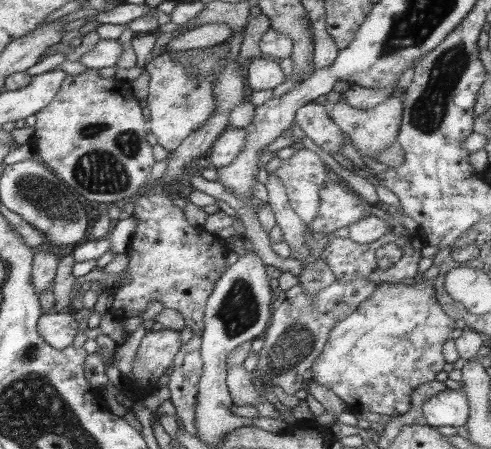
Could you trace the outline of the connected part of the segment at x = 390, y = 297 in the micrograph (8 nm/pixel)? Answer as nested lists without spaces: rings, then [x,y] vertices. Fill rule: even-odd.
[[[375,282],[373,294],[363,300],[353,314],[329,330],[327,344],[321,354],[313,360],[311,370],[307,372],[307,380],[315,382],[321,388],[331,390],[353,414],[379,414],[379,416],[403,416],[409,412],[411,394],[421,384],[429,384],[435,380],[435,374],[443,368],[441,348],[443,342],[449,340],[453,330],[453,320],[443,314],[445,310],[437,302],[435,284],[431,282],[415,282],[415,284],[391,284],[391,282]]]

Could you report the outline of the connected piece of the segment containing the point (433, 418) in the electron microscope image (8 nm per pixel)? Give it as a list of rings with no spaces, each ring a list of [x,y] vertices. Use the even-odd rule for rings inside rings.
[[[463,390],[439,392],[431,396],[431,400],[425,400],[417,410],[431,428],[463,428],[469,418],[469,404]]]

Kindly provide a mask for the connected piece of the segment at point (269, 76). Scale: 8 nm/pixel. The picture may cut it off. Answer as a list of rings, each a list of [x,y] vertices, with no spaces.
[[[255,56],[245,64],[245,80],[247,80],[247,86],[255,92],[255,90],[275,88],[285,78],[283,78],[283,72],[279,70],[277,62]]]

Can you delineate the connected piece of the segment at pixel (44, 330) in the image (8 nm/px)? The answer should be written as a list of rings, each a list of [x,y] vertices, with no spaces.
[[[43,314],[37,320],[37,330],[43,336],[43,340],[55,348],[55,350],[63,350],[63,348],[71,348],[73,336],[77,332],[77,322],[69,316],[69,314]]]

